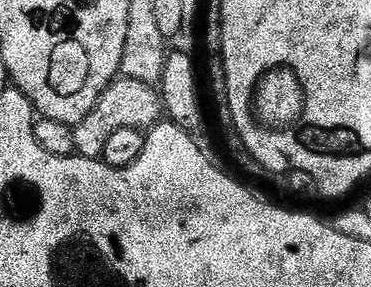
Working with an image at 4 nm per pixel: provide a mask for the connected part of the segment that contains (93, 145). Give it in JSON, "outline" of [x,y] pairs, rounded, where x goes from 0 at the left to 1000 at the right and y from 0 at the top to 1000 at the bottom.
{"outline":[[[340,268],[313,272],[267,338],[253,380],[224,415],[199,432],[202,537],[218,554],[275,554],[278,523],[294,477],[315,449],[369,449],[388,463],[407,453],[442,411],[437,341],[404,289],[358,282]]]}

